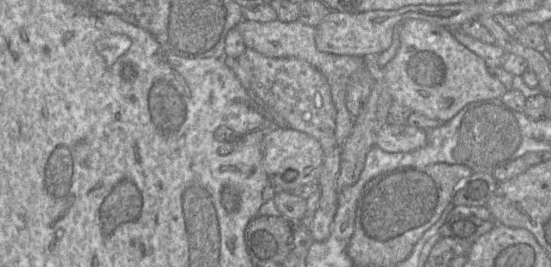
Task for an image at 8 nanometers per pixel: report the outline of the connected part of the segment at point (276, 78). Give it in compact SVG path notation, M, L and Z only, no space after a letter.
M251 48L237 57L247 73L252 95L265 107L280 114L289 128L316 139L323 150L322 170L318 179L320 200L312 220L310 232L317 242L328 239L338 206L337 178L340 172L341 147L335 138L336 109L327 79L315 67L297 58L271 58Z

